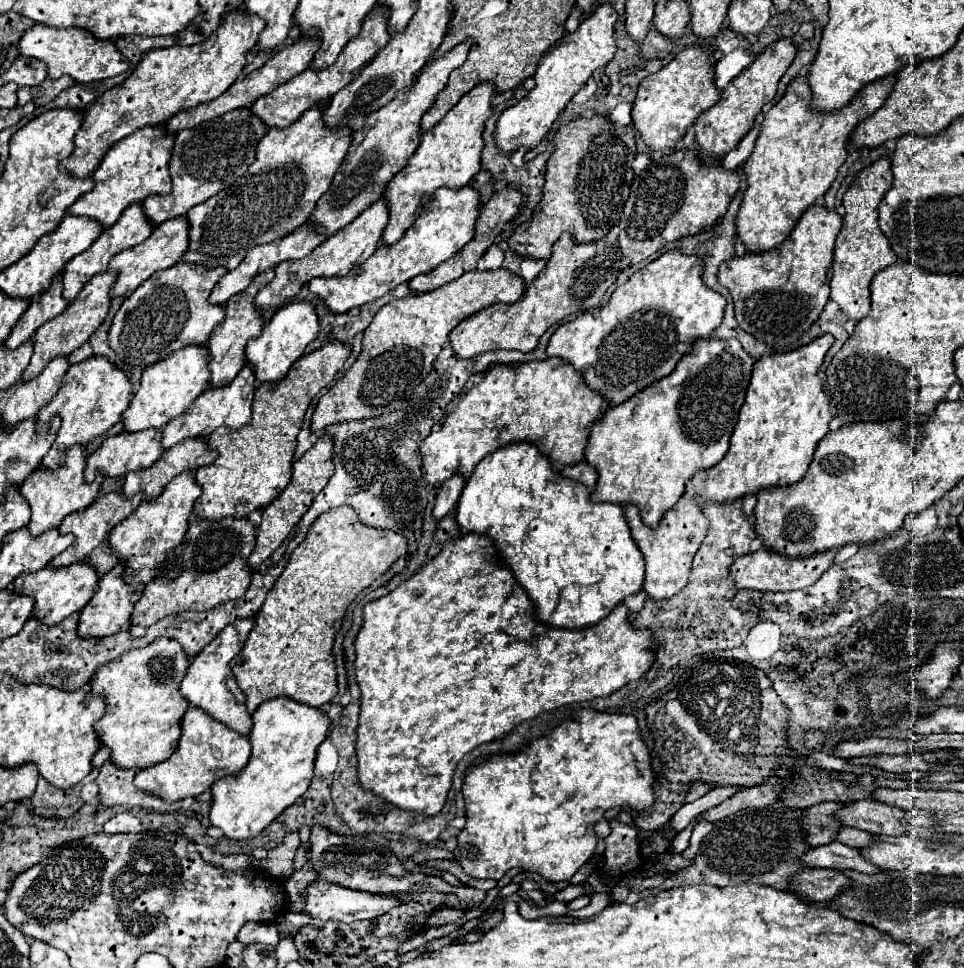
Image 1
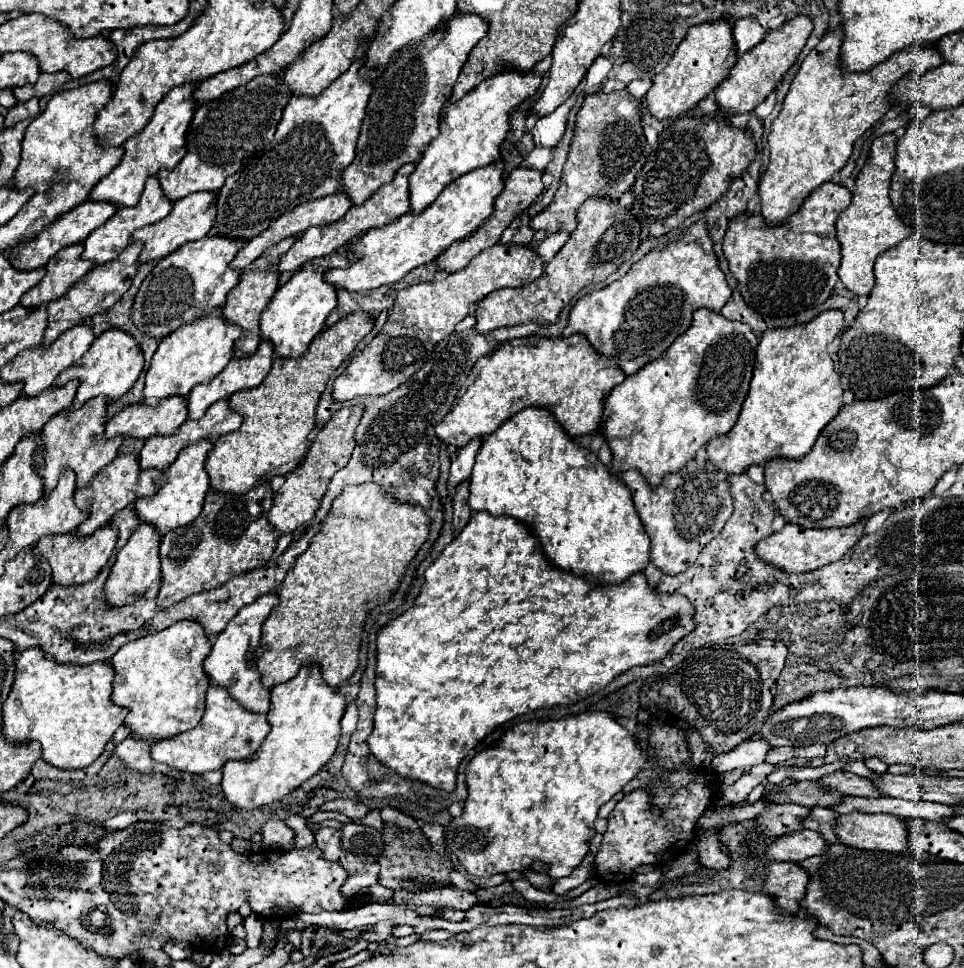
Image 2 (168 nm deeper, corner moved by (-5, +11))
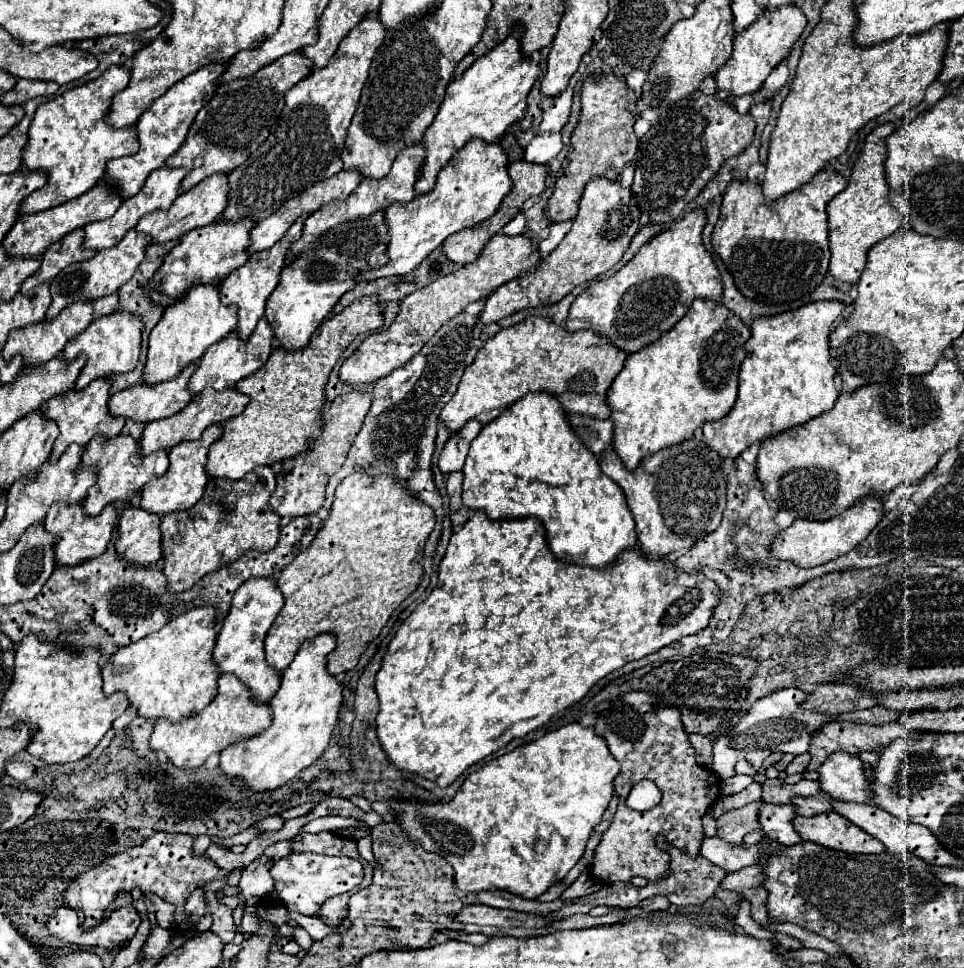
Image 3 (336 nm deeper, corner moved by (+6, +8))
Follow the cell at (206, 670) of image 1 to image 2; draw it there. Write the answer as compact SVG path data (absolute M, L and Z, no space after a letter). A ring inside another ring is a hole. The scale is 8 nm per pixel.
M268 592L268 594L262 594L258 600L254 600L252 604L244 606L230 620L230 624L224 628L224 632L220 632L220 636L216 638L216 642L212 646L210 656L204 660L204 670L208 672L212 684L228 688L228 692L232 694L232 698L238 700L250 712L262 712L262 714L266 714L268 708L270 708L270 688L266 688L262 684L262 676L260 676L258 668L252 666L250 662L254 660L254 652L260 646L262 624L266 622L266 618L270 616L272 608L278 602L280 602L278 594L276 592Z

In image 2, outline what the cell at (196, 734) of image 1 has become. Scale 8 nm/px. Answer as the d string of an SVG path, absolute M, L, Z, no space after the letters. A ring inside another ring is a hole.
M210 686L206 694L206 712L200 724L170 740L158 740L152 746L152 758L156 762L178 768L180 772L204 774L210 770L220 770L228 760L248 758L260 748L268 732L270 732L270 726L264 714L256 714L242 708L236 700L232 700L226 688Z

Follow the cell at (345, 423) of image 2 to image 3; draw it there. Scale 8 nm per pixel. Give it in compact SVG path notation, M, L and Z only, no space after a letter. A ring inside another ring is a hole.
M347 393L339 395L327 411L323 411L323 433L317 437L317 441L311 445L311 449L299 457L291 457L283 461L283 469L277 475L277 489L273 491L269 499L269 507L279 517L303 517L311 515L321 509L325 501L325 485L329 477L339 471L339 467L345 463L345 457L351 449L351 443L355 435L359 433L359 427L363 425L363 419L371 407L371 395L367 393Z

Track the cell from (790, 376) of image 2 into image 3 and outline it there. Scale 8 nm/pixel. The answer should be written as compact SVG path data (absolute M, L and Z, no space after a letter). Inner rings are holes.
M817 301L799 311L759 317L751 323L735 407L721 421L703 425L703 439L709 449L717 451L721 459L737 459L753 443L805 425L831 411L839 393L833 383L837 371L829 361L829 331L843 307L839 301Z

